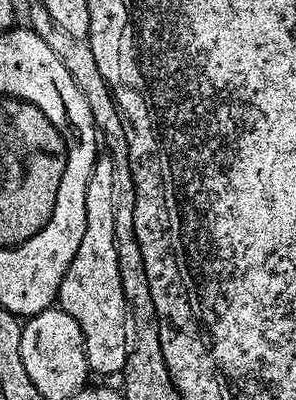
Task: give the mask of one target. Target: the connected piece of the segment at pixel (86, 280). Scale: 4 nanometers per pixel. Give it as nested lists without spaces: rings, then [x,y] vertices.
[[[96,157],[95,165],[88,173],[87,187],[85,188],[85,236],[81,236],[81,244],[77,244],[77,252],[61,280],[57,306],[69,316],[73,316],[73,320],[77,320],[77,324],[81,324],[88,371],[92,375],[122,375],[123,365],[127,363],[129,307],[127,298],[123,294],[121,272],[117,262],[117,236],[113,222],[113,160],[111,157]]]

